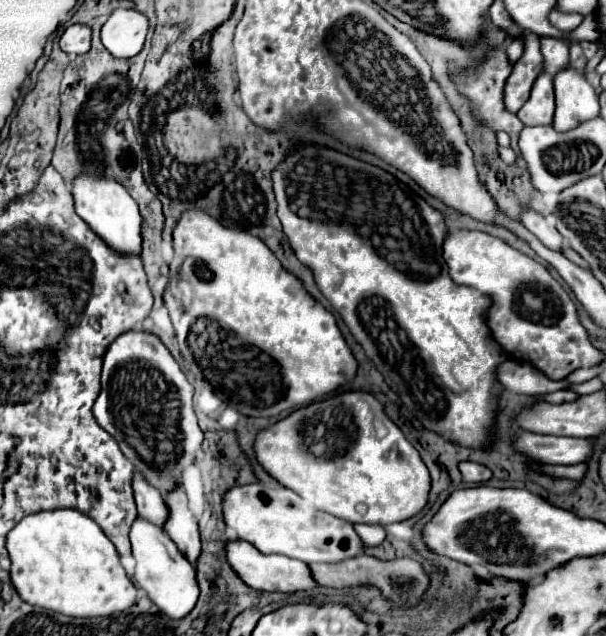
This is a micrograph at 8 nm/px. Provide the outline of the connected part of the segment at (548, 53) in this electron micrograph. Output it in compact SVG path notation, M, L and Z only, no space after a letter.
M541 37L541 55L543 55L543 71L557 73L569 65L569 47L557 39Z

